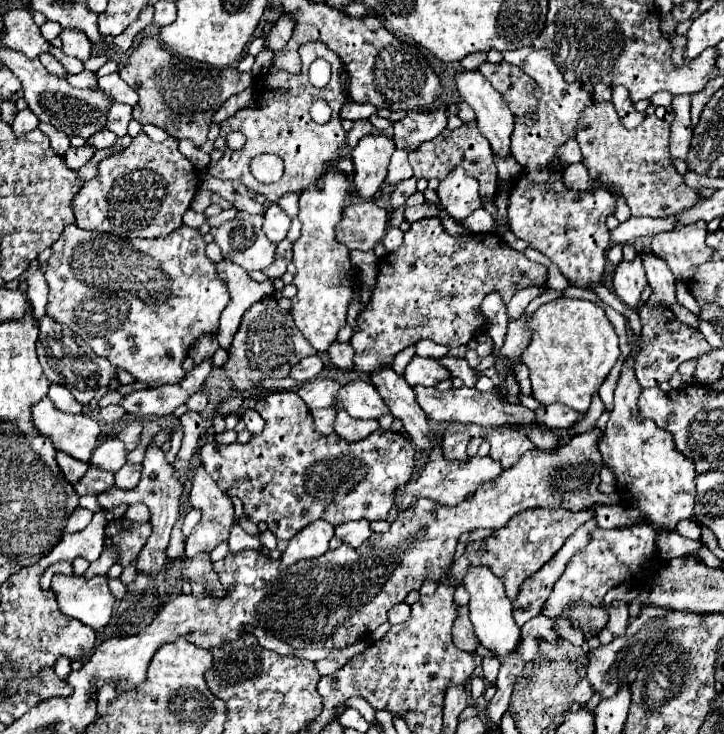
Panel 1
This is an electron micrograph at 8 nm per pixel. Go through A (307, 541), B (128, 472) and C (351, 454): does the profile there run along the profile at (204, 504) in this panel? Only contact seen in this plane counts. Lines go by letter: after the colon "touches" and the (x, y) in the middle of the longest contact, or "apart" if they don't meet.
A: apart
B: apart
C: touches (213, 480)

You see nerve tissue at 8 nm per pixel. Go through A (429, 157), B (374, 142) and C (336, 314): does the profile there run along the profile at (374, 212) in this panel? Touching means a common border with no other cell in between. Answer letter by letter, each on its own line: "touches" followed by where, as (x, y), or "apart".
A: apart
B: touches (364, 199)
C: touches (336, 228)

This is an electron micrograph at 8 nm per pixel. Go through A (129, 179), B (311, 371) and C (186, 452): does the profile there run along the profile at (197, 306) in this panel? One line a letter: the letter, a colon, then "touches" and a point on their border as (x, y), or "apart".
A: touches (126, 237)
B: apart
C: apart

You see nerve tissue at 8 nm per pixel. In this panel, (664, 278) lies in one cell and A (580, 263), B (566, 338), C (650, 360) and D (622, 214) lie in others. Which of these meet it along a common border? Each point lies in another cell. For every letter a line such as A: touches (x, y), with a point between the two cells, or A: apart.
A: apart
B: apart
C: touches (658, 305)
D: apart

